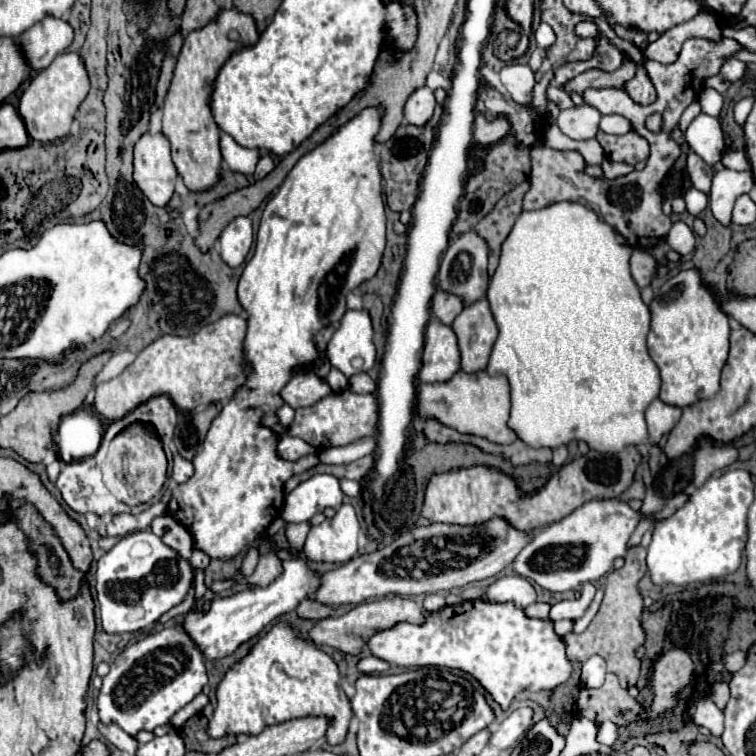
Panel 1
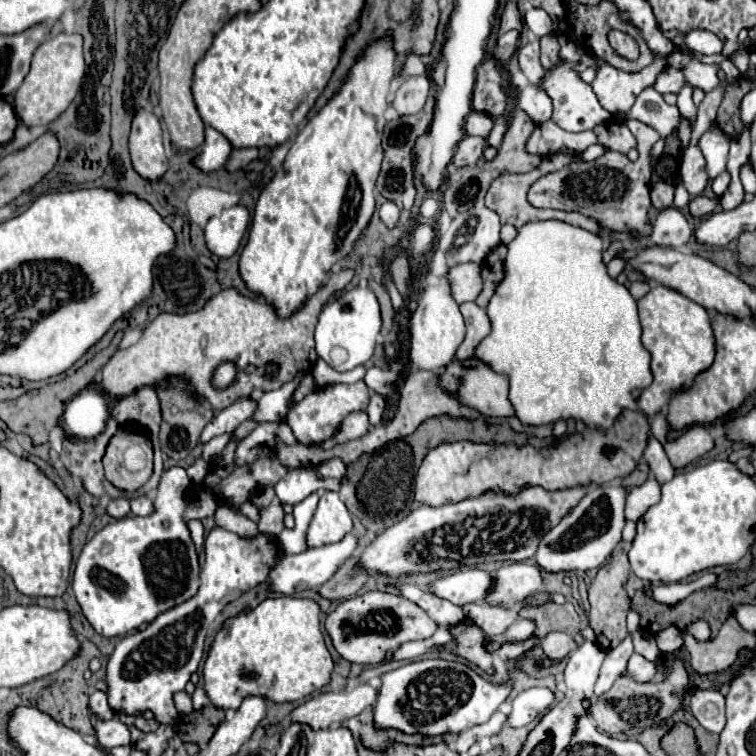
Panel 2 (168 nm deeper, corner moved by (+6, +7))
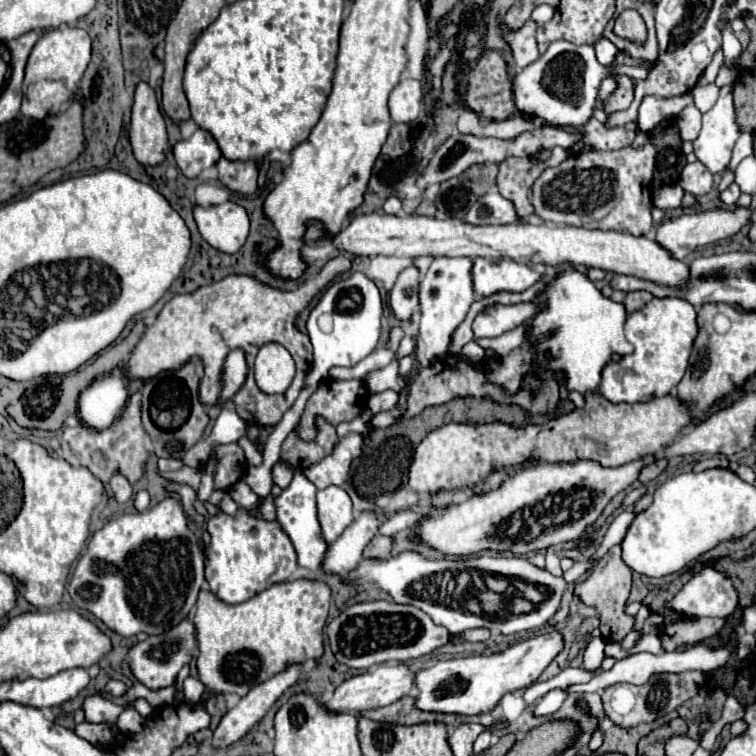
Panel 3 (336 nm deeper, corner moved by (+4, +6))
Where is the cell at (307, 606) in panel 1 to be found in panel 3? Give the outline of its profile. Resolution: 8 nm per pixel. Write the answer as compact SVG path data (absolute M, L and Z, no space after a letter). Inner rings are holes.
M373 537L367 549L363 551L365 559L387 559L391 551L391 537Z

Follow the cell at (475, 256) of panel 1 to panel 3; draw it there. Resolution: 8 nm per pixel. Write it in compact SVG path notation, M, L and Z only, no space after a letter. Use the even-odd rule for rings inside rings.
M487 193L469 209L463 221L469 225L505 225L515 223L517 217L511 201L499 193Z

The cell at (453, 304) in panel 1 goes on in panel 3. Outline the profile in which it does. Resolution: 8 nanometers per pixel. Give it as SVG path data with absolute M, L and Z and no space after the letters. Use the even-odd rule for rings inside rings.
M477 257L471 267L473 289L477 295L493 295L497 291L525 291L541 277L527 265L515 265L513 261L503 261L501 265Z

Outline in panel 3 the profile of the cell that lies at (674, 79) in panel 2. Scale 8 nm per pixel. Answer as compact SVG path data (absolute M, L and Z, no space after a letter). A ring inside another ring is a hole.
M565 39L553 41L545 55L541 55L535 63L531 63L513 79L515 105L531 117L545 119L549 125L581 127L589 119L593 119L599 83L609 69L613 69L619 75L627 75L633 81L647 79L647 71L641 67L625 67L615 63L611 67L599 65L599 61L595 59L595 51L589 45L575 45Z

